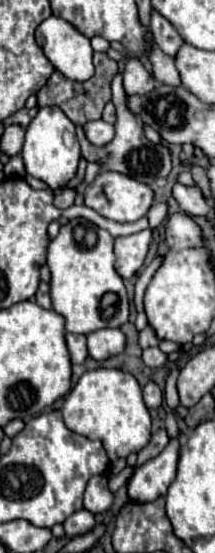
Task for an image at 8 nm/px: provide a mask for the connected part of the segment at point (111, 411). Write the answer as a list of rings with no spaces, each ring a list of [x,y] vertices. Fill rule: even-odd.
[[[96,368],[80,376],[78,384],[66,394],[62,406],[64,424],[90,440],[100,440],[110,462],[140,452],[150,440],[150,412],[142,402],[142,388],[138,380],[122,370]]]

